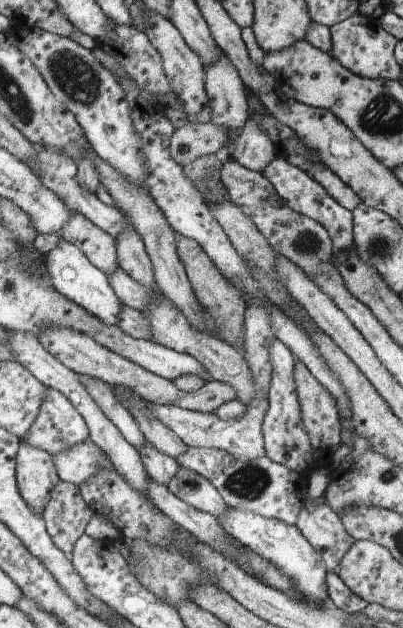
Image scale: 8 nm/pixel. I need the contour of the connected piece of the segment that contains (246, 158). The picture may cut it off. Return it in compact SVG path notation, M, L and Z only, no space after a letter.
M248 118L244 131L236 137L234 143L227 145L230 159L241 162L248 169L263 174L268 167L268 163L276 158L274 155L275 145L270 141L270 137L262 131L260 123L256 119Z

